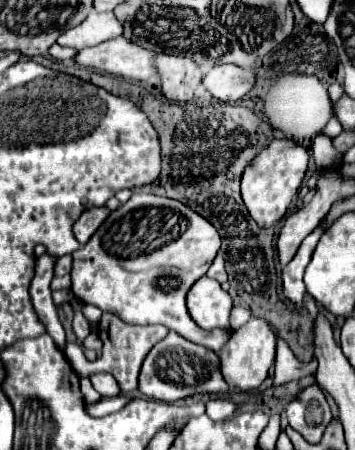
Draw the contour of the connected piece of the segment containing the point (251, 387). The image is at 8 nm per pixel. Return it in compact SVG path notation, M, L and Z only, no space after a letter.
M251 317L243 327L239 327L227 345L219 351L221 373L225 381L239 391L255 391L269 375L275 359L275 333L265 319Z

